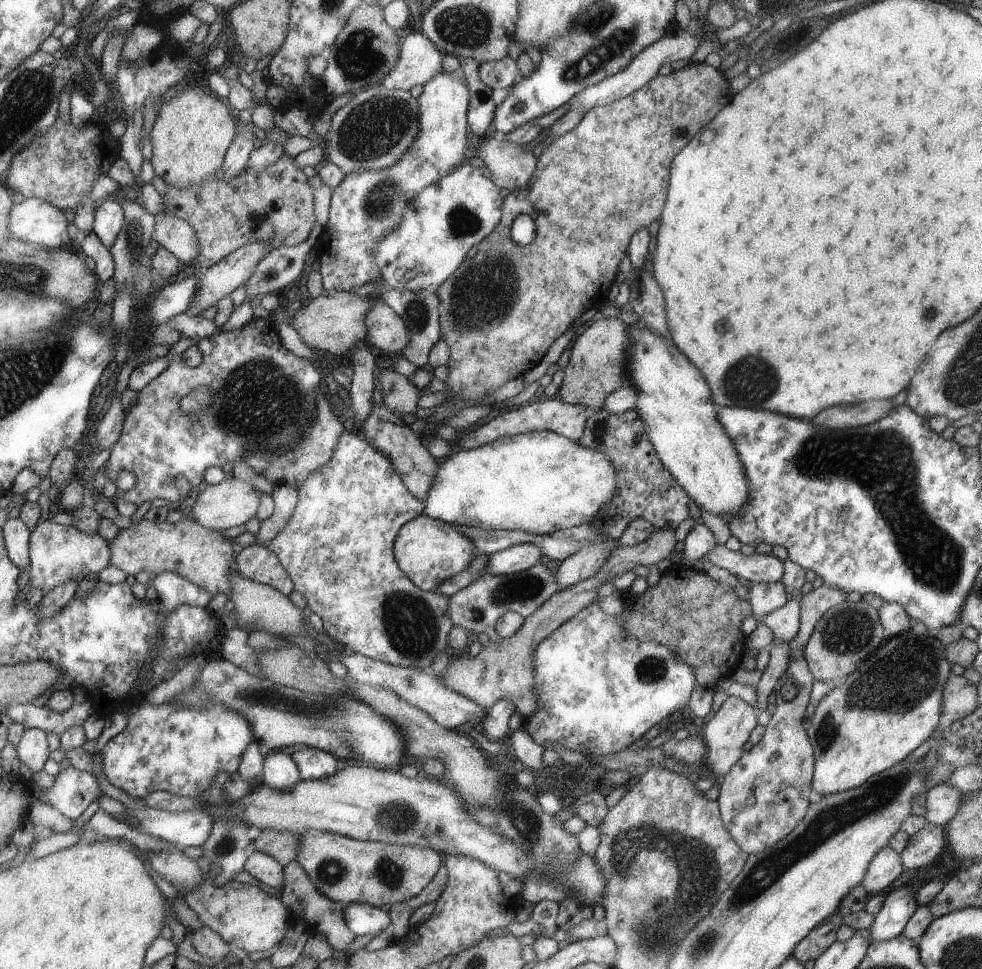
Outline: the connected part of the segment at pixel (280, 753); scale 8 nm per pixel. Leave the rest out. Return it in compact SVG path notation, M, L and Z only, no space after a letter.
M284 749L265 751L263 755L263 773L260 776L262 783L273 789L287 791L300 783L299 765L294 757Z

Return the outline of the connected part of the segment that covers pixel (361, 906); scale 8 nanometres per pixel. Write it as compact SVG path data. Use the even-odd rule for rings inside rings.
M350 902L343 903L343 917L356 936L376 934L381 932L391 923L387 907L373 907L368 903Z

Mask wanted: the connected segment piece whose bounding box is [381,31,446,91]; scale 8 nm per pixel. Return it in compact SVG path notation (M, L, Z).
M422 31L402 35L399 62L381 85L405 91L416 84L424 86L443 70L445 56L443 50Z

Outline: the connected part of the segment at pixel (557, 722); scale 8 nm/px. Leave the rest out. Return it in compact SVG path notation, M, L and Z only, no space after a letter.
M598 603L589 604L584 610L581 610L561 624L554 632L551 632L546 638L543 638L534 649L533 654L533 679L535 693L537 694L538 708L531 716L531 720L525 720L525 726L522 730L528 732L534 742L538 742L540 746L544 746L545 750L566 748L572 752L580 752L588 757L601 757L604 755L614 755L615 752L624 749L633 748L634 742L640 740L652 726L656 726L658 722L662 722L666 716L670 714L678 714L678 710L686 709L688 700L691 700L692 691L695 690L694 684L698 685L695 672L687 664L678 660L677 656L666 645L657 643L656 641L641 641L640 639L622 638L622 632L616 634L616 618L608 616L600 610Z

